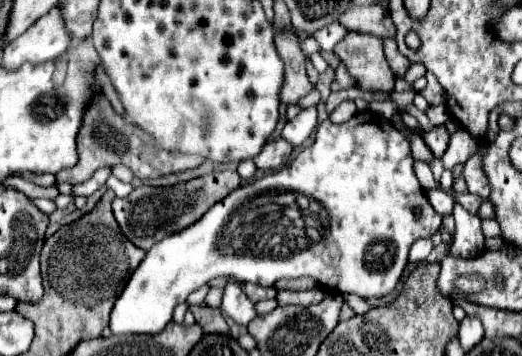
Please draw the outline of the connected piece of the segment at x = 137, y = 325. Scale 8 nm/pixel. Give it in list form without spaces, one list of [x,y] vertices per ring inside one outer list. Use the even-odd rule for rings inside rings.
[[[360,111],[340,125],[326,119],[316,127],[314,143],[302,149],[282,169],[248,185],[240,185],[212,205],[194,225],[158,241],[146,253],[118,297],[110,315],[110,329],[112,335],[156,335],[170,323],[174,307],[214,277],[236,277],[238,281],[256,285],[312,277],[332,293],[354,293],[364,299],[384,297],[390,295],[400,281],[412,243],[422,237],[432,237],[440,225],[442,217],[432,209],[426,191],[416,179],[406,133],[396,129],[390,119],[372,111]],[[302,197],[318,201],[320,207],[304,209],[302,215]],[[414,209],[420,209],[420,215],[416,215]]]

